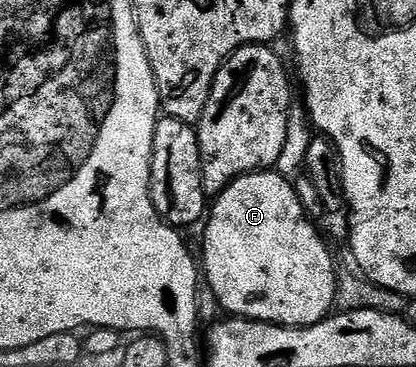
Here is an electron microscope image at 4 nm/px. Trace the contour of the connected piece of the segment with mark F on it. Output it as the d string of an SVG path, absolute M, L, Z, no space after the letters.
M278 170L249 172L246 176L233 180L213 201L205 224L206 237L202 240L200 264L204 269L205 283L212 290L212 294L216 294L218 307L223 313L244 320L263 320L266 324L283 324L285 328L303 328L304 326L312 326L316 322L325 320L327 316L335 311L338 298L338 273L336 271L336 263L334 264L333 258L330 257L330 248L322 241L321 234L314 229L315 221L306 215L304 206L300 206L300 198L296 194L293 183L289 179L286 181L278 173Z

